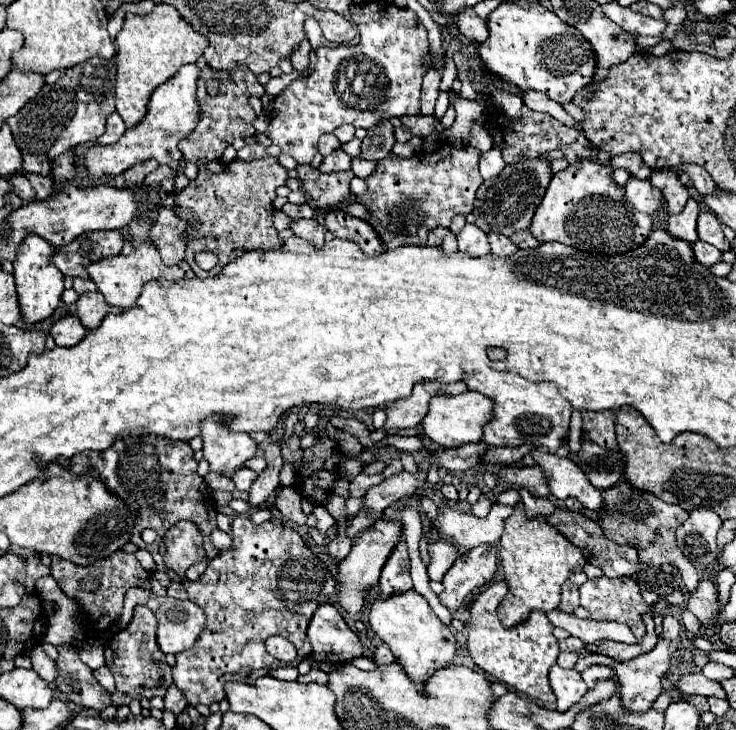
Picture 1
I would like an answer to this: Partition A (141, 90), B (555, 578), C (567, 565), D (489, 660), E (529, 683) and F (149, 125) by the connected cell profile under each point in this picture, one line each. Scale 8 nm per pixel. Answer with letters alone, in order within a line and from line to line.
A
B C
D E
F

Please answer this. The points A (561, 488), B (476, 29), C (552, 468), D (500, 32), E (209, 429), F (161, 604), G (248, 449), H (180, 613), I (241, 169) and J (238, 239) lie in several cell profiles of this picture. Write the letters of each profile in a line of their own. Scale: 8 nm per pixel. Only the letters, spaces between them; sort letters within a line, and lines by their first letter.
A C
B
D
E G
F H
I J

